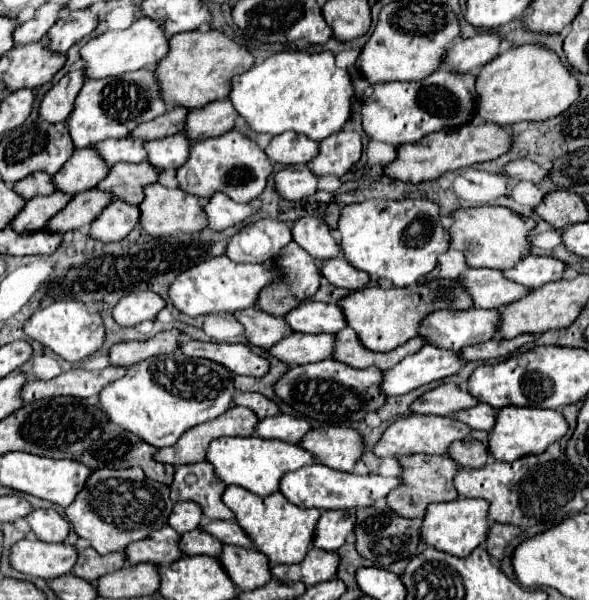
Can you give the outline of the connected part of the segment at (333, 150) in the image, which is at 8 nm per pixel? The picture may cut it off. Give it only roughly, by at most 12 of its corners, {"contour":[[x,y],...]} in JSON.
{"contour":[[358,102],[341,132],[307,164],[315,176],[341,178],[359,162],[364,132]]}

